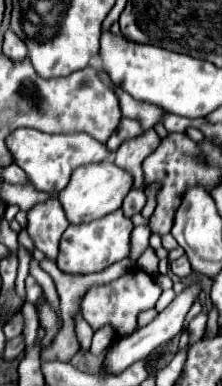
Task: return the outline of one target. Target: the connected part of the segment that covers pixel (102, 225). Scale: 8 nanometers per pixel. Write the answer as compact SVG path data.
M122 209L112 211L106 217L90 221L90 223L70 225L60 239L60 255L56 259L58 269L64 273L70 273L70 275L90 275L90 273L104 271L106 267L110 267L112 263L116 263L128 255L132 229L134 229L134 225L130 219L126 219L122 215Z

